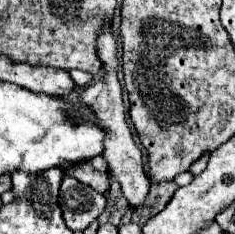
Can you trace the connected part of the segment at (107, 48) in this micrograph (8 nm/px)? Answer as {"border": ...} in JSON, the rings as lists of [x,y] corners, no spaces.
{"border":[[[109,25],[103,27],[101,35],[99,35],[99,41],[97,41],[99,49],[99,57],[107,69],[107,75],[97,83],[97,85],[89,85],[87,89],[83,89],[81,93],[81,105],[89,107],[93,113],[95,113],[95,119],[99,123],[99,127],[103,129],[105,133],[105,141],[103,141],[103,159],[107,161],[107,171],[109,171],[109,177],[119,181],[121,189],[123,189],[123,195],[125,199],[129,201],[129,205],[133,209],[139,209],[143,207],[145,199],[147,199],[147,193],[151,189],[151,181],[145,173],[145,165],[143,165],[143,155],[141,155],[141,149],[139,145],[133,141],[131,133],[129,133],[129,125],[125,121],[125,107],[123,107],[123,101],[121,101],[121,87],[119,87],[119,79],[117,79],[117,43],[115,43],[115,37],[113,37],[113,31]]]}

